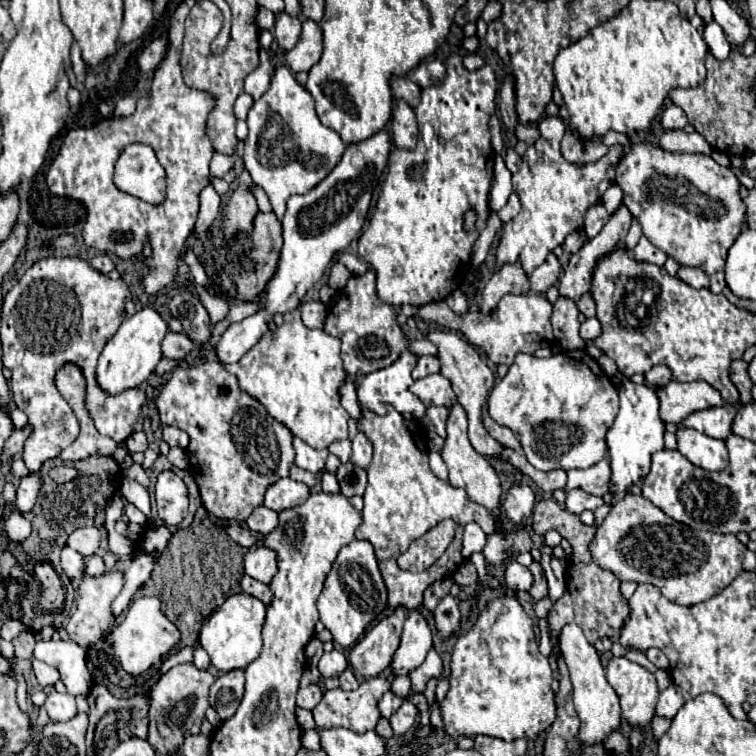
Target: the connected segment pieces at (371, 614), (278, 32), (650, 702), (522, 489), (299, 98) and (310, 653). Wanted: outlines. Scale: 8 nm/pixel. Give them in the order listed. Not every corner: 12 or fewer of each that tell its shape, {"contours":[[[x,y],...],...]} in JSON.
{"contours":[[[353,540],[317,598],[347,648],[385,610],[373,546]],[[277,16],[275,40],[291,50],[301,34],[299,18]],[[611,658],[607,680],[631,726],[649,726],[659,698],[655,676]],[[513,486],[503,510],[511,524],[531,518],[535,494]],[[285,66],[249,110],[245,170],[279,220],[347,148]],[[314,636],[305,647],[311,665],[317,666],[323,653],[323,643]]]}

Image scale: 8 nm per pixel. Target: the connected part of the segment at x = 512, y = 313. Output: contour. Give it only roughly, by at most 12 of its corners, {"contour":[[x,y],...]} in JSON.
{"contour":[[503,296],[489,314],[443,300],[417,316],[459,330],[493,364],[553,344],[551,302]]}

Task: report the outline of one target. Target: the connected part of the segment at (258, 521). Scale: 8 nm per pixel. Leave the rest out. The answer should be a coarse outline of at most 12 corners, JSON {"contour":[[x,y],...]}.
{"contour":[[259,506],[245,520],[247,528],[267,534],[277,526],[277,512]]}

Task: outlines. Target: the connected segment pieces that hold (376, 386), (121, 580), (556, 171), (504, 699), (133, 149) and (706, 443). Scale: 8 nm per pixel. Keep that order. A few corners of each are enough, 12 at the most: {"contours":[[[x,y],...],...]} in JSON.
{"contours":[[[411,352],[357,382],[361,408],[377,416],[391,404],[417,420],[425,404],[409,392]],[[125,574],[83,578],[67,634],[81,648],[109,630],[109,604]],[[539,122],[513,174],[521,212],[495,266],[529,276],[615,184],[621,144],[595,164],[559,154],[567,126]],[[509,562],[451,654],[451,738],[529,740],[553,724],[553,670]],[[151,146],[123,148],[115,186],[163,202],[165,170]],[[679,426],[677,450],[703,470],[729,462],[723,440]]]}

